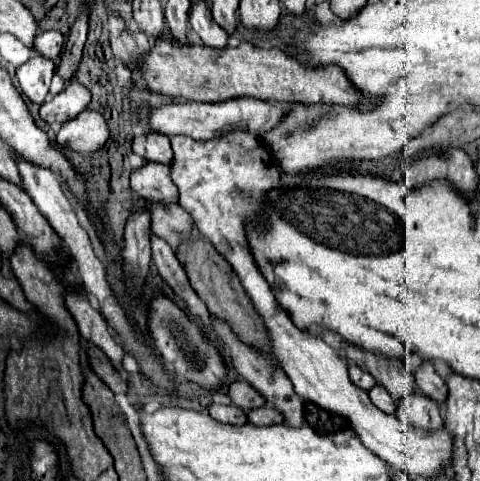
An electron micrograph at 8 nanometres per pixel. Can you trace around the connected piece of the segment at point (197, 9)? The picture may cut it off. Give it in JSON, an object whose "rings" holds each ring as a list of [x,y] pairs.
{"rings":[[[196,3],[192,5],[190,11],[190,25],[192,29],[198,33],[198,37],[202,39],[202,43],[206,47],[214,47],[214,49],[222,49],[228,45],[228,33],[216,25],[216,21],[212,19],[210,7],[206,3]]]}

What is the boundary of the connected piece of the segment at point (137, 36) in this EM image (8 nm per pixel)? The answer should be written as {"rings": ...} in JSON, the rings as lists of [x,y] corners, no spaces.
{"rings":[[[124,31],[120,37],[110,37],[110,45],[118,63],[124,63],[130,71],[138,71],[138,59],[150,51],[150,39],[140,31]]]}

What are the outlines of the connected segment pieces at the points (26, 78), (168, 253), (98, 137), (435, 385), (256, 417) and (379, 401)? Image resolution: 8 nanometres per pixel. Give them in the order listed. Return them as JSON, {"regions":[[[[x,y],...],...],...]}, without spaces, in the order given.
{"regions":[[[[32,53],[32,57],[16,69],[20,89],[32,103],[38,103],[38,105],[44,103],[44,97],[48,95],[48,89],[50,89],[54,69],[56,69],[54,61],[38,53]]],[[[152,237],[152,261],[158,269],[158,273],[162,275],[162,279],[174,289],[174,293],[186,301],[188,311],[192,315],[198,315],[202,319],[202,323],[206,325],[206,329],[210,331],[210,319],[208,319],[208,309],[204,305],[204,301],[200,301],[200,297],[196,295],[196,291],[192,289],[182,263],[178,261],[176,253],[170,249],[170,245],[160,239],[160,237]]],[[[86,109],[76,119],[70,119],[60,127],[56,141],[64,149],[94,153],[104,147],[108,137],[110,129],[106,125],[106,119],[98,111]]],[[[422,361],[416,371],[414,371],[414,379],[416,379],[416,387],[420,389],[422,395],[432,397],[438,403],[444,403],[448,397],[448,387],[444,383],[444,379],[436,373],[434,365],[428,361]]],[[[258,407],[248,411],[248,421],[254,425],[274,425],[274,423],[284,423],[284,415],[274,407]]],[[[376,385],[372,391],[370,391],[370,399],[372,403],[382,409],[384,413],[394,413],[396,405],[394,405],[394,399],[388,395],[388,391],[382,387],[382,385]]]]}

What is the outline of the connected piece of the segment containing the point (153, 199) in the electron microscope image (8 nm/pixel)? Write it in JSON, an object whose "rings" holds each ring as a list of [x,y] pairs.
{"rings":[[[146,163],[142,169],[132,171],[130,185],[132,185],[132,189],[134,189],[144,201],[148,201],[148,203],[178,203],[178,189],[176,189],[176,185],[172,185],[170,167],[168,167],[168,165]]]}

